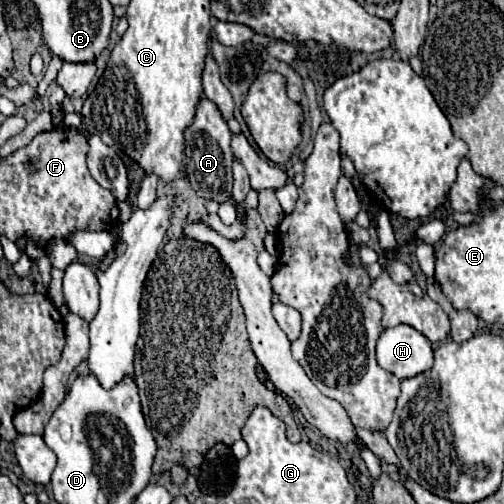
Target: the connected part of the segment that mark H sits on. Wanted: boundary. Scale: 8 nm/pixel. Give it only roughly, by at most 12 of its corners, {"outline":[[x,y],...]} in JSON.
{"outline":[[409,325],[385,329],[377,363],[399,379],[433,367],[433,345]]}

